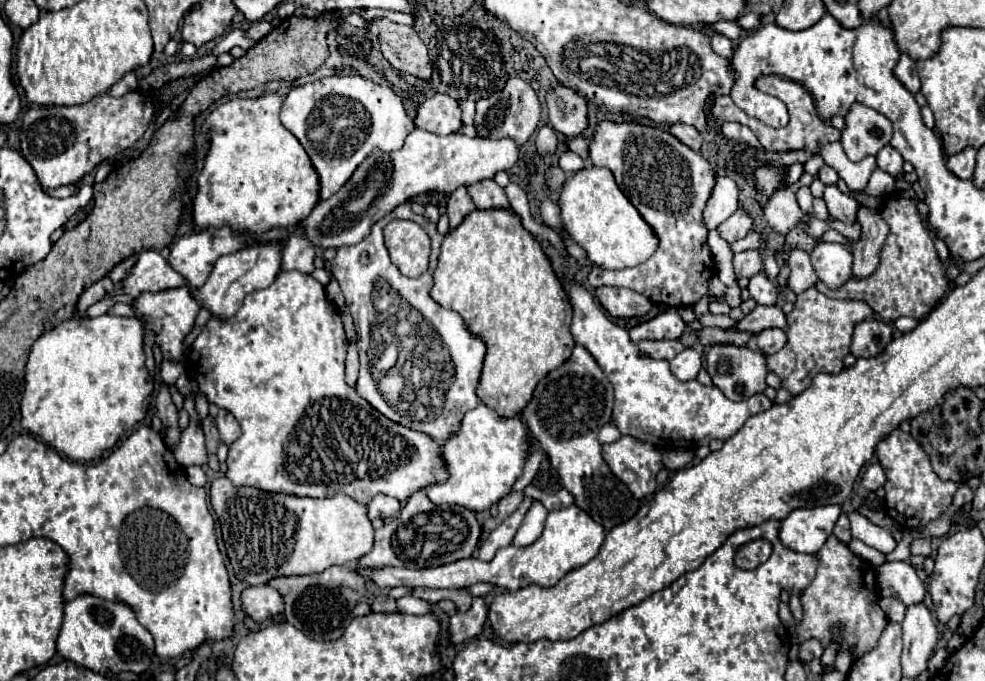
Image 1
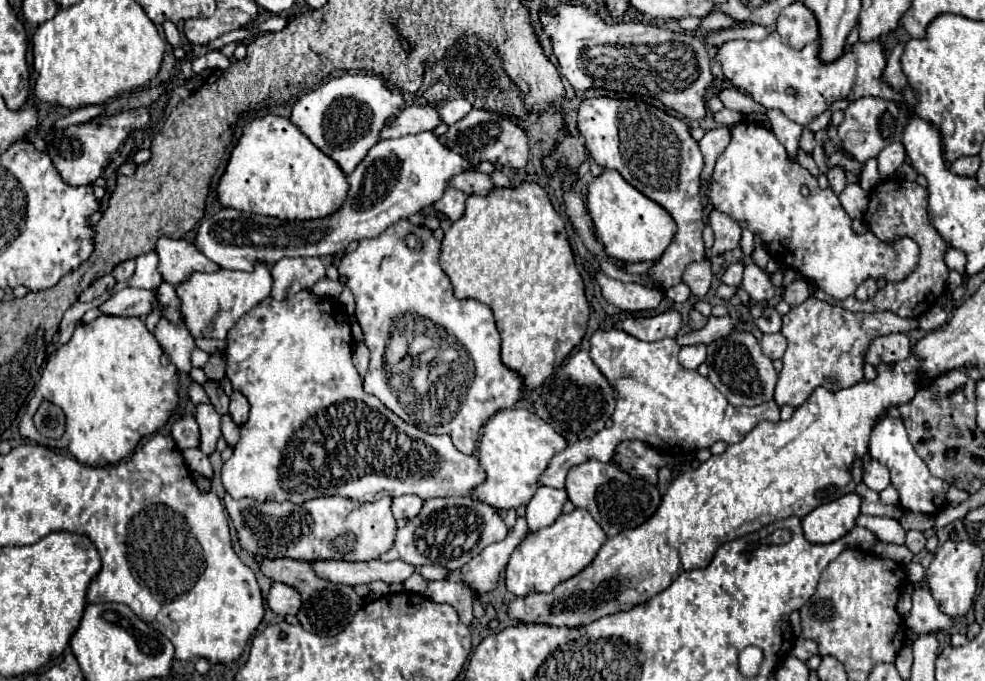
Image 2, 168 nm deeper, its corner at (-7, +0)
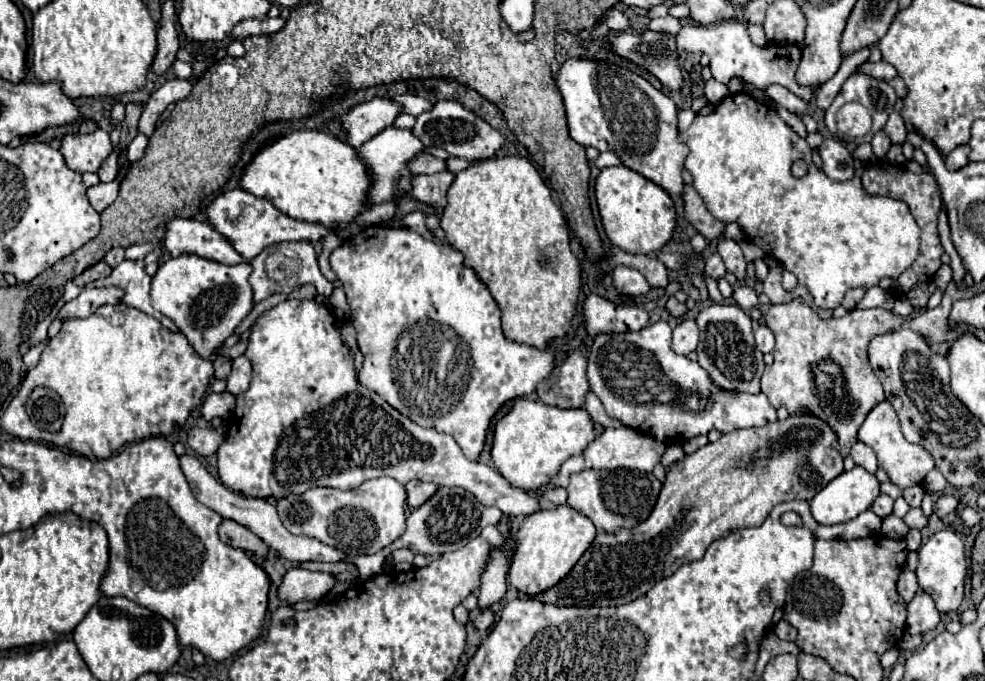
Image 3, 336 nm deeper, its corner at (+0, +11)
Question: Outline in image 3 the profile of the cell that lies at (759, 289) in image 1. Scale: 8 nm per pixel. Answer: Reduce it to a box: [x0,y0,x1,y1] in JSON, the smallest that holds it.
[717,238,747,280]

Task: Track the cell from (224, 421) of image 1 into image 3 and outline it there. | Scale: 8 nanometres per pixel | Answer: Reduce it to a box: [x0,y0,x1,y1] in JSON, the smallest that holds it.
[227,356,253,396]

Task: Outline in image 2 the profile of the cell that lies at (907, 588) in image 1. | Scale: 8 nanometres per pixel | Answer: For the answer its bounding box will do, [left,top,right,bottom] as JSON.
[906,585,952,639]

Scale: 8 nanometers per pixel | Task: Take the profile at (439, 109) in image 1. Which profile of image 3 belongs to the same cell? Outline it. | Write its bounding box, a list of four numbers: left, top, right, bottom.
[341,98,399,148]

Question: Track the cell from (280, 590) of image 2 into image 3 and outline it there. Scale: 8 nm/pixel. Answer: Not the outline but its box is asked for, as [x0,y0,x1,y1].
[279,568,337,604]

